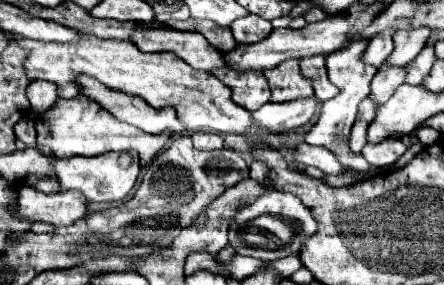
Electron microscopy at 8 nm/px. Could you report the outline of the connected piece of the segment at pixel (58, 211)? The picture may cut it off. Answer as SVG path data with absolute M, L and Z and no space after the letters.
M23 186L17 214L29 222L69 226L83 218L83 194L77 190L67 190L59 192L59 196L43 196L31 186Z

